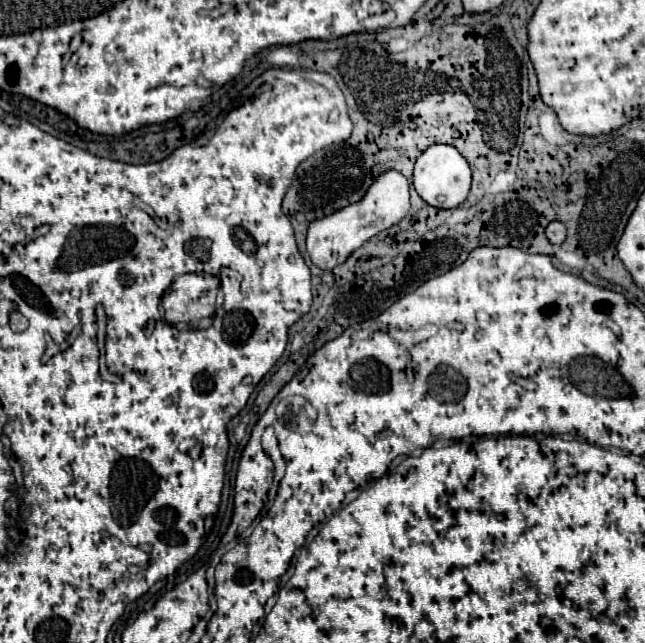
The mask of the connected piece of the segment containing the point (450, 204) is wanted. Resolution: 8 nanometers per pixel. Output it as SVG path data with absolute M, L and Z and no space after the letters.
M433 144L429 146L415 162L413 186L417 194L435 208L457 208L465 202L471 186L471 168L463 154L449 144Z

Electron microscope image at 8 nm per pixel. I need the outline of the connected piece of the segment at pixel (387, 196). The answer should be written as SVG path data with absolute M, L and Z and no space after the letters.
M383 172L377 176L367 196L359 200L359 204L349 204L331 216L323 216L323 220L315 220L307 230L307 252L315 266L321 270L333 270L337 264L343 264L357 248L361 248L369 238L379 232L395 226L409 212L409 180L401 172Z

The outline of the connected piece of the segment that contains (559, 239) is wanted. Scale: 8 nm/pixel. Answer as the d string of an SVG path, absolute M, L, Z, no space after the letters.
M555 220L555 222L551 222L551 224L547 226L547 238L549 238L551 244L555 244L555 246L563 244L563 242L565 242L565 236L567 236L567 228L565 228L563 222Z

